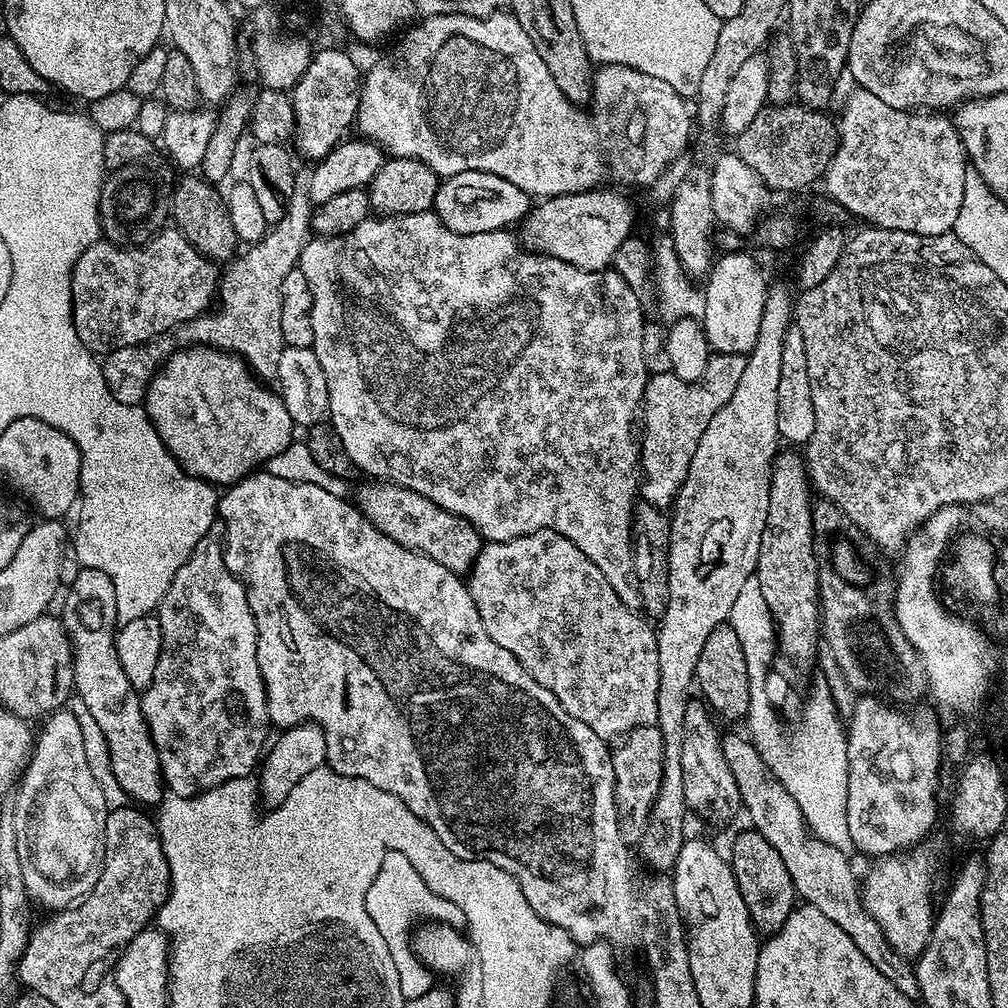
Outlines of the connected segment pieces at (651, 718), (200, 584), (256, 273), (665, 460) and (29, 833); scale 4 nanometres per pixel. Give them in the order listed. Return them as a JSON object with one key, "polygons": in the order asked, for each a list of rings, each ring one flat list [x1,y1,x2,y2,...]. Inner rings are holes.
{"polygons":[[[544,528,541,532,519,536,513,540,485,543,481,547,478,558,472,564,471,572,467,573,466,583,468,593,474,598,474,606,478,606,478,618,482,618,482,626,486,626,486,634,490,634,490,638,498,642,502,650,510,650,510,654,514,654,514,658,518,658,520,665,532,675,534,682,542,682,542,686,546,686,546,690,550,690,550,694,554,694,554,698,562,702,562,710,566,710,566,714,578,718,578,722,586,722,586,726,590,726,590,730,594,730,594,734,598,734,605,742,612,742,615,736,623,737,634,728,655,725,660,677,656,628,648,625,651,623,637,609,625,606,622,598,614,594,614,586,606,582,606,574,602,574,602,570,598,570,598,566,594,566,594,562,590,562,590,558,586,558,586,554,578,550,578,546,574,546,574,542,570,542,562,534]],[[209,534,203,536,194,546,190,558,174,574,174,582,170,582,170,590,162,598,158,609,158,619,162,630,162,650,158,658,158,666,154,666,154,678,143,689,140,697,140,709,148,723,150,734,154,738,154,746,158,750,160,762,160,773,164,776,164,783,167,791,173,796,194,796,200,792,208,791,232,779,245,779,250,777,252,772,257,771,262,760,263,739,269,732,270,721,268,719,268,695,264,689,264,679,258,670,258,630,254,622,254,614,250,610,248,595,244,589,244,583,238,576,230,574,230,570,224,561,224,541,219,535]],[[298,186,288,200,288,209,282,219,271,225,259,242,245,247,225,267,229,267,225,272,223,269,215,307,175,329,174,336,181,340,179,343,221,348,239,356,259,379,275,381,278,358,282,358,282,350,286,347,282,338,282,282,286,274,299,265,300,255,312,232,313,211,307,187]],[[713,351,708,357,704,378,694,384,678,378,671,370,653,371,649,375,642,405,642,431,638,436,642,488,648,491,647,503,661,510,671,509,680,487,686,482,702,433,710,426,710,418,730,402,747,361,747,355,739,352]],[[57,710,43,724,44,729,35,737,30,759,19,777,20,786,14,798,12,815,28,899,40,903,47,910,59,910,71,908,83,900,98,882,100,867,104,865,102,837,105,818,110,809,102,788,98,782,94,782,94,774,90,774,90,766,83,764,86,750,82,747,82,730,78,726,78,718,74,718,74,714,67,710]]]}

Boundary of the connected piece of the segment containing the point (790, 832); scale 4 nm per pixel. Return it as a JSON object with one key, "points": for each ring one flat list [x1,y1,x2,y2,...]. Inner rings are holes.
{"points":[[740,736,723,737,726,762,730,766,730,774,734,774,734,782,738,784,740,803,746,816,748,812,752,819,751,827,760,832,766,842,770,842,770,846,786,864,786,870,790,872,790,878,796,887,797,897,803,903,822,910,822,914,826,914,830,922,850,934,854,946,858,946,858,950,862,950,862,954,866,954,866,958,870,958,870,962,874,962,874,966,878,966,881,974,890,978,890,982,894,982,894,986,898,986,902,994,915,997,918,989,913,965,894,951,890,942,886,942,882,928,874,922,874,918,870,918,866,906,860,900,861,885,858,883,858,876,852,873,849,853,822,842,804,825,804,815,798,802,794,802,794,798,790,798,788,791,780,785,778,778,774,778,752,741]]}

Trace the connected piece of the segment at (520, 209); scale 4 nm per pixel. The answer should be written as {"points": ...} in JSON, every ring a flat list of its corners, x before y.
{"points":[[466,170,462,174,441,179,434,211,447,228,458,234,482,234,499,228,507,229,512,223,515,225,523,221,530,211,530,197,518,190,514,182,498,178,498,174]]}

